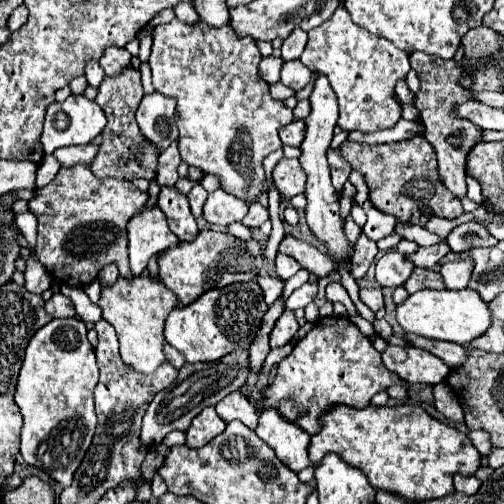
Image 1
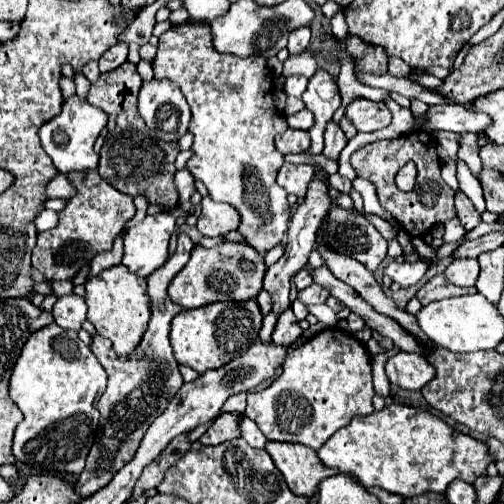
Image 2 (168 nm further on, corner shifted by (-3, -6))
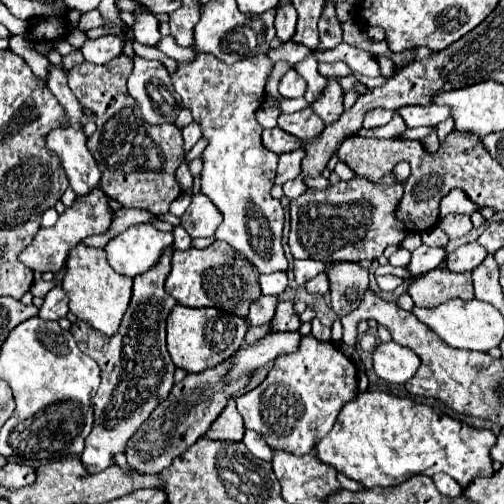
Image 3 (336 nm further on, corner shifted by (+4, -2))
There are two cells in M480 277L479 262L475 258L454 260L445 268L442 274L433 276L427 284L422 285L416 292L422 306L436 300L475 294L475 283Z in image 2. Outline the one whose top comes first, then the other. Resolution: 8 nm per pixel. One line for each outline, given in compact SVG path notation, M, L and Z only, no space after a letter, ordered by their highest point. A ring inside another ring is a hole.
M462 258L454 260L443 272L449 283L462 288L471 288L480 277L479 262L475 258Z
M442 273L433 276L427 284L422 285L416 292L416 298L419 299L422 306L425 306L430 302L436 302L436 300L464 296L465 294L475 294L477 292L475 287L462 288L449 283Z

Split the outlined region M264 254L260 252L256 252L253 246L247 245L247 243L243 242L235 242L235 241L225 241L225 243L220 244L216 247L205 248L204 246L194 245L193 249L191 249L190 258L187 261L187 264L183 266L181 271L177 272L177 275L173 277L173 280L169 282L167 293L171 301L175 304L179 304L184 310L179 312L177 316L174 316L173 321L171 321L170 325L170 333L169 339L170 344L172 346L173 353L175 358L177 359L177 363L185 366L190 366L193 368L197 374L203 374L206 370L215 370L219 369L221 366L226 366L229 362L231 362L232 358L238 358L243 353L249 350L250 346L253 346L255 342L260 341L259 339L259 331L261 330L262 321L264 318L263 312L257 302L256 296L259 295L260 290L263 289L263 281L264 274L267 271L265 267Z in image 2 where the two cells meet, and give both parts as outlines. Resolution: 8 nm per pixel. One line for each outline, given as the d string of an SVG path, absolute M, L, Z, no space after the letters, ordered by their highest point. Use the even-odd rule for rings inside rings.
M225 241L216 247L194 245L190 258L181 271L169 282L167 293L171 301L184 309L201 308L219 301L256 299L263 289L264 254L243 242Z
M257 299L219 301L201 308L184 309L174 316L169 339L177 363L193 368L197 374L219 369L260 341L259 331L264 315Z

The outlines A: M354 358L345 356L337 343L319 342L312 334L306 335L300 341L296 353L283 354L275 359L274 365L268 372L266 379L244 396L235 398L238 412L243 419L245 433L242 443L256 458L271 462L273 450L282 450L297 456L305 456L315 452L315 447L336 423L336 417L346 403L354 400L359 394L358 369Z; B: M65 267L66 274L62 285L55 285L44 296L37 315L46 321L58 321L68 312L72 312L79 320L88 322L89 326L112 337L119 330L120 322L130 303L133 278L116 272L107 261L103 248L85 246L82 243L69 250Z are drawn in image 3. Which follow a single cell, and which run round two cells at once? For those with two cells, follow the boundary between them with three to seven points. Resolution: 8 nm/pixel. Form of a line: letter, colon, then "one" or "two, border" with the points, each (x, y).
A: two, border (245, 429), (254, 430), (273, 449)
B: two, border (61, 285), (61, 288), (68, 297), (69, 311)

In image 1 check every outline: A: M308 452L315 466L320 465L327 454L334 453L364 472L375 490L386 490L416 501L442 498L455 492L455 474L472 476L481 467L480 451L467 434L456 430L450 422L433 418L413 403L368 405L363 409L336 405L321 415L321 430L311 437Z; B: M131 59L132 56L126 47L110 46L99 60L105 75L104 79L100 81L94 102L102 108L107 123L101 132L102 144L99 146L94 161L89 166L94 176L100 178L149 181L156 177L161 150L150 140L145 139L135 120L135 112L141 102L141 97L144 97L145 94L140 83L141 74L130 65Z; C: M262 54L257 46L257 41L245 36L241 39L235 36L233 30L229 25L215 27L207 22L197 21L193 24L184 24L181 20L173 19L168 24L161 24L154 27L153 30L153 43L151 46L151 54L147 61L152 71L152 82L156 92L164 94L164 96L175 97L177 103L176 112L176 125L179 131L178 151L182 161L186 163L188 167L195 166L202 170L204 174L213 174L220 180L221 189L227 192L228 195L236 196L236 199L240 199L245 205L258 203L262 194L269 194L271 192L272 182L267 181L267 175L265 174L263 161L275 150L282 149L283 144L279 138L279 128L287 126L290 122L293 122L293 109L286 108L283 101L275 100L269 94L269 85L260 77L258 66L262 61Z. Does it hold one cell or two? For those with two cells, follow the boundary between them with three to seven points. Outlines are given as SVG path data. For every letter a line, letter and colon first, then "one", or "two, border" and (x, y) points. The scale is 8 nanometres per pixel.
A: one
B: two, border (129, 64), (113, 75), (105, 75)
C: one

